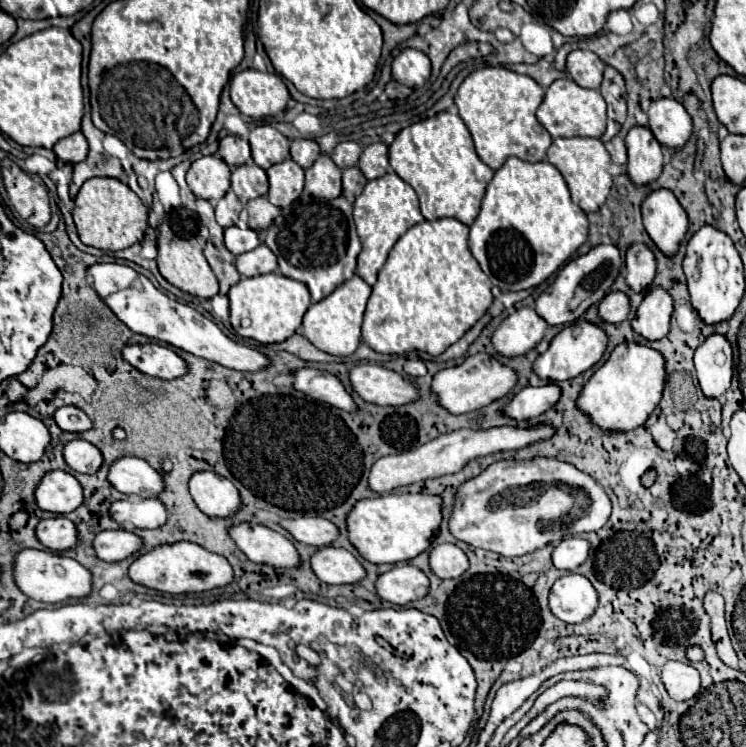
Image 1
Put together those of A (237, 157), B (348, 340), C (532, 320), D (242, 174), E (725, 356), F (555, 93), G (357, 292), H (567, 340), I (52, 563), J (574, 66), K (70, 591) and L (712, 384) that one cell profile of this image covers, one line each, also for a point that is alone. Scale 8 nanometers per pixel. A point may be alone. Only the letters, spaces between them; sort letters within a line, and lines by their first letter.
A
B G
C
D
E L
F
H
I K
J

